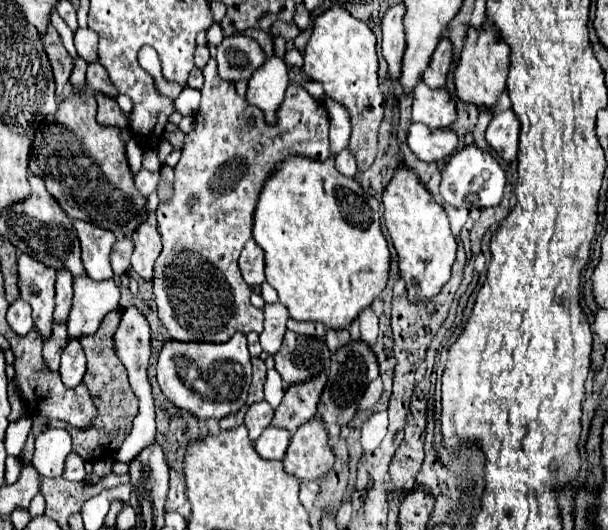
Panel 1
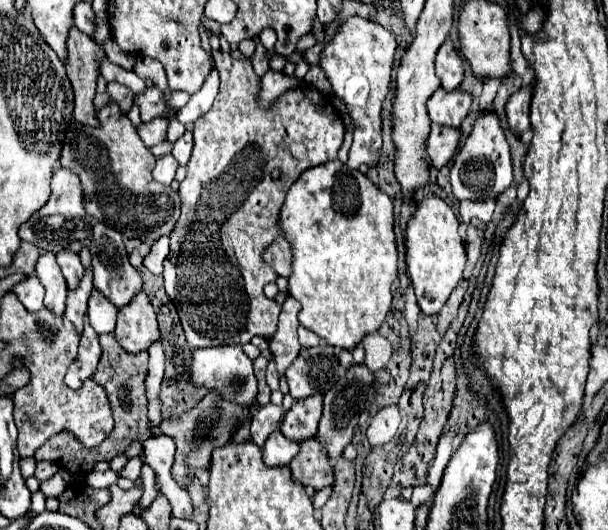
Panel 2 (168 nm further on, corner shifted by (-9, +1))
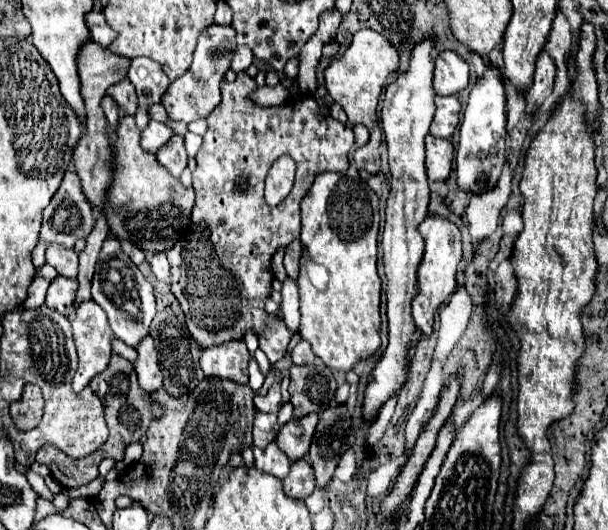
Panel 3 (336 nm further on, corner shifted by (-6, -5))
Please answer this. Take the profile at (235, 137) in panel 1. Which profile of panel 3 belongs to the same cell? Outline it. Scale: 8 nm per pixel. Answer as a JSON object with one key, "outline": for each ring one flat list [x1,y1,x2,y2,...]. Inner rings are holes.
{"outline":[[239,73,237,81,225,81,221,85,221,103,207,117,207,133,201,149,197,151,197,167,193,171,193,187,197,193,197,201,191,215,191,233,189,239,179,241,171,251,167,251,167,259,171,263,171,289,179,299,181,309,185,311,187,327,191,335,197,339,201,347,223,345,227,341,243,339,245,331,253,329,259,335,259,347,267,355,269,363,277,363,283,359,287,345,293,337,287,325,279,319,271,317,263,305,271,293,271,257,281,245,289,245,301,233,301,201,315,177,325,171,345,171,349,169,349,149,353,145,353,129,335,121,329,115,329,109,319,105,313,97,303,95,299,99,287,99,279,107,259,107,249,99,249,93,255,89,255,81,247,73],[281,155,291,155,297,161,297,177,293,191,289,197,277,207,265,205,263,199,263,179,273,165,273,161],[187,253,187,255,183,255],[217,259,225,269,217,269]]}

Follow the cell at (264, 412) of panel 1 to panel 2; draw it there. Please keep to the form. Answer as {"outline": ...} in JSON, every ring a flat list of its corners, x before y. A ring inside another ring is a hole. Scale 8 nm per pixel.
{"outline":[[268,403,268,405,260,407,258,413,254,415,252,427,250,427,250,431,252,431,252,441,254,441,258,447,262,447,264,441,268,439,268,435,280,429,282,417,284,417,284,409,278,407,278,405,274,405,274,403]]}

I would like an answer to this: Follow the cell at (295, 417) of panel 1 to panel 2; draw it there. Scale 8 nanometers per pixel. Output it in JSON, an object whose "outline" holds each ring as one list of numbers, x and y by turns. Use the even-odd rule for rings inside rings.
{"outline":[[310,395,308,399,300,399,292,405,292,409,284,415,280,431,294,441,310,439,318,431,320,417,322,417,322,395]]}

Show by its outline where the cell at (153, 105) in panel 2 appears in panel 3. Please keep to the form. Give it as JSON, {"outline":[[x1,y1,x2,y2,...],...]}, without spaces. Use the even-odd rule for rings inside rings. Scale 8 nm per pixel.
{"outline":[[211,25,207,27,197,43,197,49,193,53,193,63,187,69,187,73,183,73,177,81,173,81,169,85,169,89,165,91,163,97,163,105,171,117,171,121,185,121,191,123,195,119,207,117,221,101,221,83,225,79,225,73,231,65,231,57,233,51,237,47,235,43,235,29,229,25]]}

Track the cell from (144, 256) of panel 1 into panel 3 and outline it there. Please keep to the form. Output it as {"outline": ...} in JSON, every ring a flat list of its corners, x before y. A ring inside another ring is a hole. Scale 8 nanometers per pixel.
{"outline":[[155,253,149,263,151,263,151,269,153,269,157,279,169,281,169,261,167,261,165,253]]}

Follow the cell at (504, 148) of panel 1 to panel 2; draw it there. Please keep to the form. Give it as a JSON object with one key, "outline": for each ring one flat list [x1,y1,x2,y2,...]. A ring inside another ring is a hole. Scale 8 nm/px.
{"outline":[[524,87,518,93,514,93,506,103,506,121,510,133,520,137,530,129,530,95,532,87]]}

